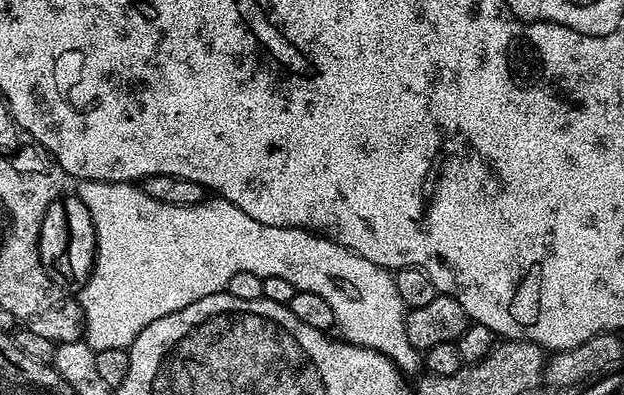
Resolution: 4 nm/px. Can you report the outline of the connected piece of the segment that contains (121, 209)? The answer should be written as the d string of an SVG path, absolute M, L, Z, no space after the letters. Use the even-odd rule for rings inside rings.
M77 181L75 187L77 187L75 195L83 203L83 207L87 207L87 211L91 211L91 223L95 223L95 235L97 236L97 257L93 260L93 273L79 289L79 300L83 310L83 340L91 348L96 350L128 350L133 340L139 335L139 331L143 331L143 327L155 323L155 319L163 319L163 315L171 315L175 311L183 311L183 307L187 307L199 299L207 299L207 295L215 295L222 292L228 286L231 275L239 275L239 271L251 271L251 275L259 275L263 279L266 277L287 279L287 283L291 283L298 291L311 291L311 295L319 295L331 306L331 311L335 311L336 328L338 330L341 329L340 336L348 341L349 344L362 345L387 355L387 359L395 362L402 374L410 375L409 373L413 373L412 375L417 375L422 372L422 350L411 347L411 343L407 343L407 331L405 330L405 314L407 310L403 299L399 299L399 287L395 287L395 276L390 270L384 269L381 265L371 263L371 259L363 259L363 255L353 253L347 247L343 247L339 243L330 241L329 238L307 229L293 229L290 225L287 227L271 227L270 225L259 223L259 219L251 219L251 215L247 215L247 211L239 211L239 207L235 207L229 201L206 199L200 201L197 205L175 207L171 203L159 203L155 199L151 199L133 183Z

